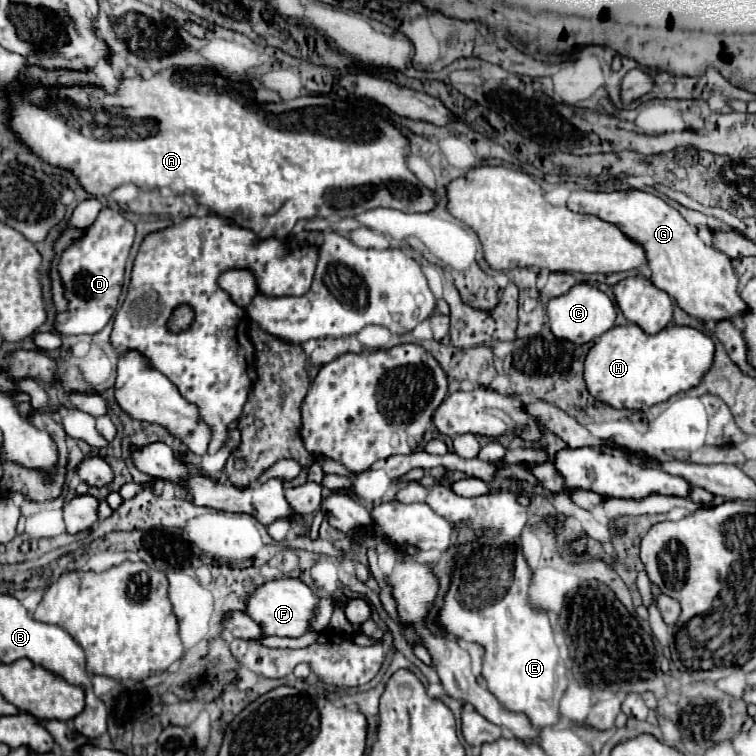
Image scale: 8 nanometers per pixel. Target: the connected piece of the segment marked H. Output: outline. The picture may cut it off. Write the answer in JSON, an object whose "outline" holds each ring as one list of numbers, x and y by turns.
{"outline":[[635,324,607,330,587,352,583,380,589,394,613,408,645,410,679,392,695,388,713,362,713,340,687,326,667,326,657,334,645,334]]}

